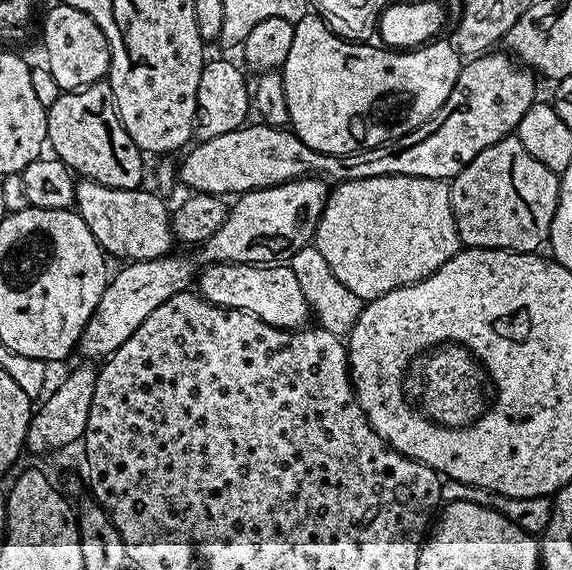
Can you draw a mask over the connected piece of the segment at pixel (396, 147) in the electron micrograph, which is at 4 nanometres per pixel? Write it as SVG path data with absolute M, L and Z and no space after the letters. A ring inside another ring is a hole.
M493 50L462 63L447 102L439 106L436 114L423 122L423 126L388 140L386 144L342 156L323 154L319 150L311 150L311 146L307 146L288 127L273 128L264 122L249 122L234 132L200 141L196 145L198 148L190 147L184 153L185 161L179 164L180 183L185 183L193 192L229 198L234 194L302 178L320 178L337 184L380 176L452 181L474 158L483 154L487 146L495 146L495 142L504 136L516 133L523 114L527 114L529 107L538 99L538 77L512 55L504 55L500 56L497 50Z

